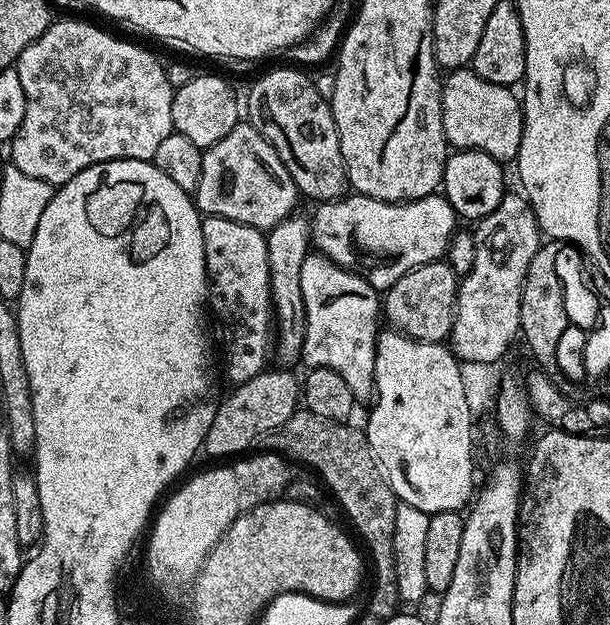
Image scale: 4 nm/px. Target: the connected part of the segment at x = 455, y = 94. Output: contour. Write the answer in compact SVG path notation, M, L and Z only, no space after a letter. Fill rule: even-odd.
M464 68L450 71L441 89L443 91L443 127L448 147L455 150L480 150L493 156L501 164L514 163L518 159L523 135L523 107L520 95L512 87L489 84L489 80L481 80L481 76L477 76L474 70Z

